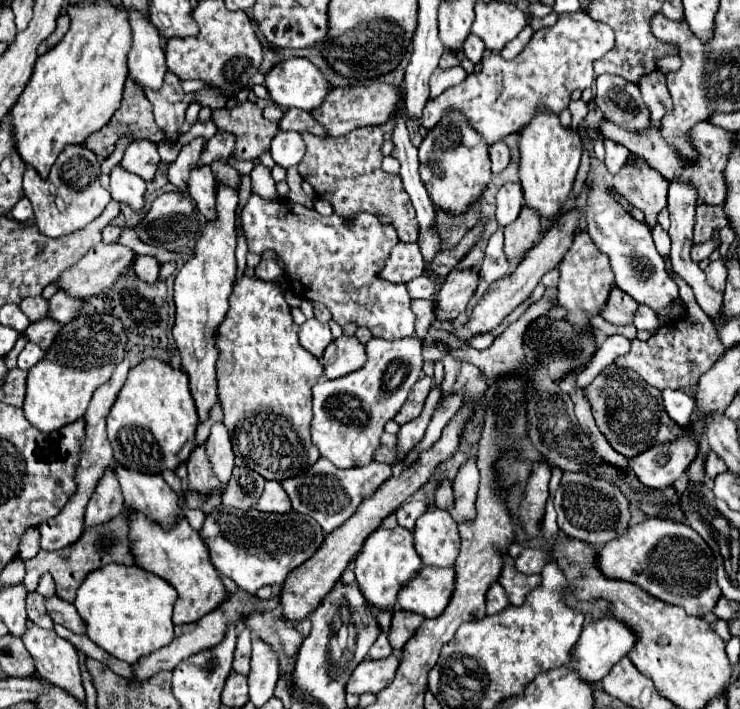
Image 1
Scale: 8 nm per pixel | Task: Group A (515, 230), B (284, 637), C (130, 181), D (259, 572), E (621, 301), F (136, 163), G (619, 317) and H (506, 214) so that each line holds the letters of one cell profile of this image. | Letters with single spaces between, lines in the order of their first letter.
A
B
C
D
E G
F
H

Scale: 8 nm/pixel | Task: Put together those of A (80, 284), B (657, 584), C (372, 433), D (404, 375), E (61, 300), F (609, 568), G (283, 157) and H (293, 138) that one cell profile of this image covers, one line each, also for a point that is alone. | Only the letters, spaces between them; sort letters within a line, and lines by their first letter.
A
B F
C D
E
G H

